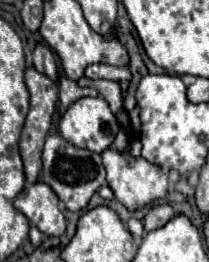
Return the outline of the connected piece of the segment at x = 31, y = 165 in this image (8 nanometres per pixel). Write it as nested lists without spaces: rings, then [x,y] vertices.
[[[34,67],[26,71],[26,87],[30,91],[30,113],[26,115],[20,135],[20,155],[24,161],[26,183],[38,181],[42,169],[42,145],[52,127],[58,103],[58,89],[48,77],[40,75]]]

